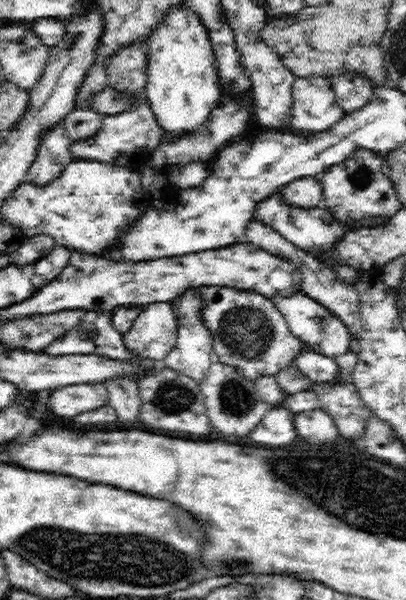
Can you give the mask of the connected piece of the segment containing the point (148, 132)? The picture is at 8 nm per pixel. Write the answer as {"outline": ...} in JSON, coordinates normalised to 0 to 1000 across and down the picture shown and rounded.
{"outline":[[[350,163],[335,165],[320,182],[286,192],[261,192],[239,223],[212,233],[182,235],[172,253],[185,267],[254,270],[271,275],[291,275],[335,282],[345,275],[365,272],[382,247],[394,240],[406,223],[401,210],[374,188],[369,168]]]}

